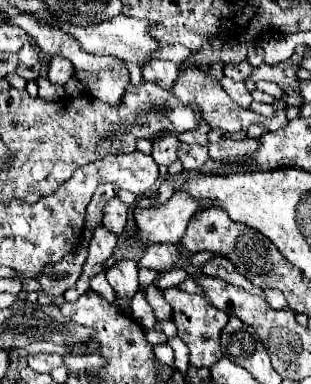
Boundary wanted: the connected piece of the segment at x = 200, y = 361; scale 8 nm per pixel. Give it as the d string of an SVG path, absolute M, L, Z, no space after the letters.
M168 288L162 292L164 300L172 306L172 322L178 328L178 336L186 342L188 350L190 350L190 364L200 368L200 366L212 366L222 358L220 352L220 334L222 328L228 324L228 314L220 312L218 308L214 308L212 304L208 304L208 300L202 294L186 294L178 288Z

